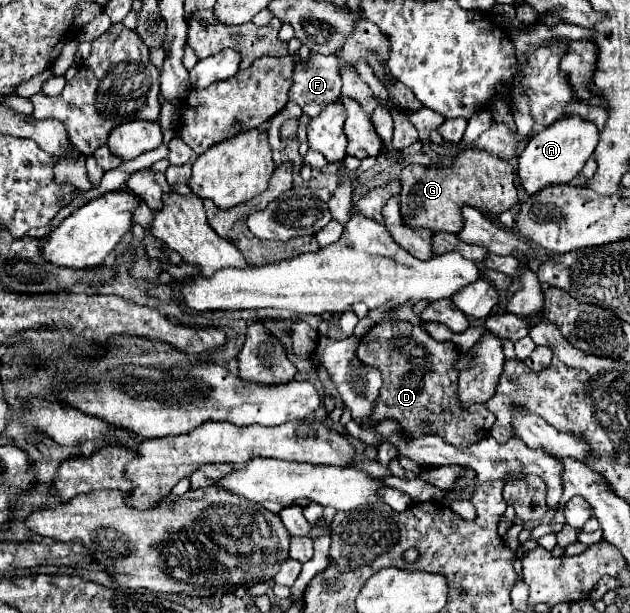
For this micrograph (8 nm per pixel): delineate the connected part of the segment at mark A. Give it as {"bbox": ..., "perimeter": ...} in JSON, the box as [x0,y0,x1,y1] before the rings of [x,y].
{"bbox":[517,116,599,196],"perimeter":[[[567,116],[565,120],[555,122],[533,134],[533,138],[519,156],[519,168],[517,168],[519,186],[525,192],[525,196],[533,196],[535,192],[547,186],[569,184],[571,180],[575,180],[585,162],[591,158],[597,142],[599,142],[597,126],[581,116]]]}

